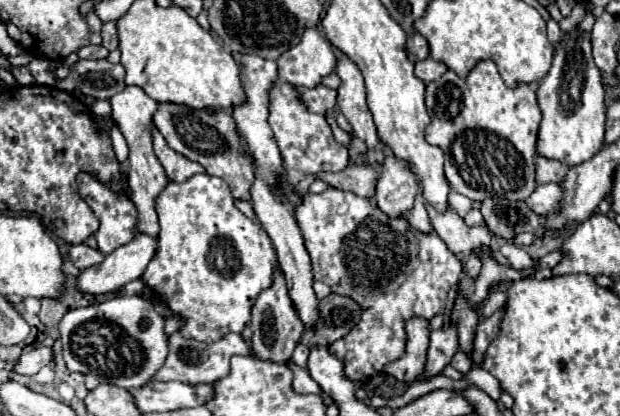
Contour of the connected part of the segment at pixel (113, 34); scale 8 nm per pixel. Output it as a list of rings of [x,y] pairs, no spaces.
[[[105,22],[103,30],[101,30],[101,36],[103,36],[103,46],[107,50],[117,50],[117,28],[115,28],[115,22]]]

